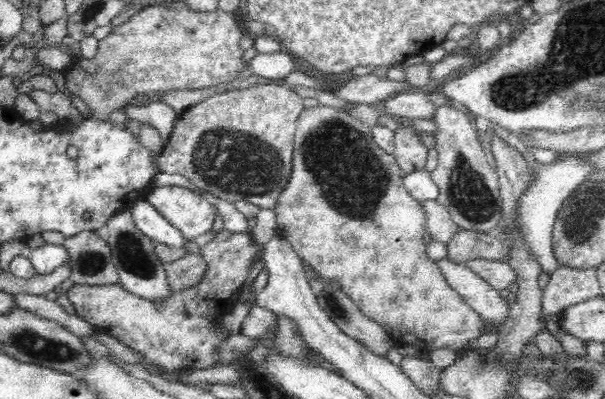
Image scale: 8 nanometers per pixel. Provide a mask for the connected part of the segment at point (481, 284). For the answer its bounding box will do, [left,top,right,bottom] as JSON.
[435,257,510,326]

